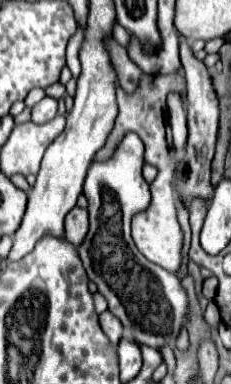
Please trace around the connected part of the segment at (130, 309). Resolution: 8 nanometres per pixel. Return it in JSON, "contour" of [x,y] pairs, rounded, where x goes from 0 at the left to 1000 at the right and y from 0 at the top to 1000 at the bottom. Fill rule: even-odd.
{"contour":[[[584,344],[532,354],[481,417],[394,427],[359,484],[359,505],[385,526],[394,589],[368,630],[342,641],[342,667],[385,729],[429,745],[429,760],[472,786],[472,807],[498,813],[541,849],[541,870],[602,896],[697,911],[766,885],[784,854],[810,854],[818,771],[758,714],[654,688],[576,635],[567,573],[584,552],[619,552],[654,526],[654,495],[610,448],[619,427],[619,370]]]}

